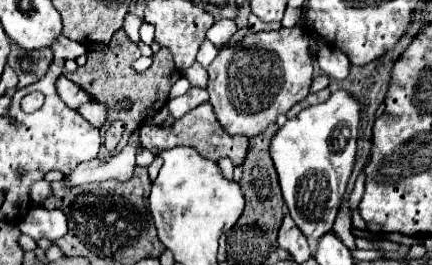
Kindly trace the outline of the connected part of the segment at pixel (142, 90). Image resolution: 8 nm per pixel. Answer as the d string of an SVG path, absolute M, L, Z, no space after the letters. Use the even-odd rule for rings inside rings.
M117 31L105 51L101 51L101 53L89 51L85 65L77 67L77 71L73 71L73 73L65 73L65 77L75 81L77 85L81 85L81 89L85 89L95 101L111 105L105 127L109 127L113 121L121 119L125 123L125 135L131 135L137 127L141 127L149 119L151 111L157 111L167 103L171 85L177 81L177 77L181 77L181 73L175 69L175 65L173 65L173 73L171 73L169 67L159 67L161 63L153 63L153 67L149 67L147 71L137 73L131 65L135 59L139 59L139 55L141 55L139 47L129 39L129 35L125 31Z

